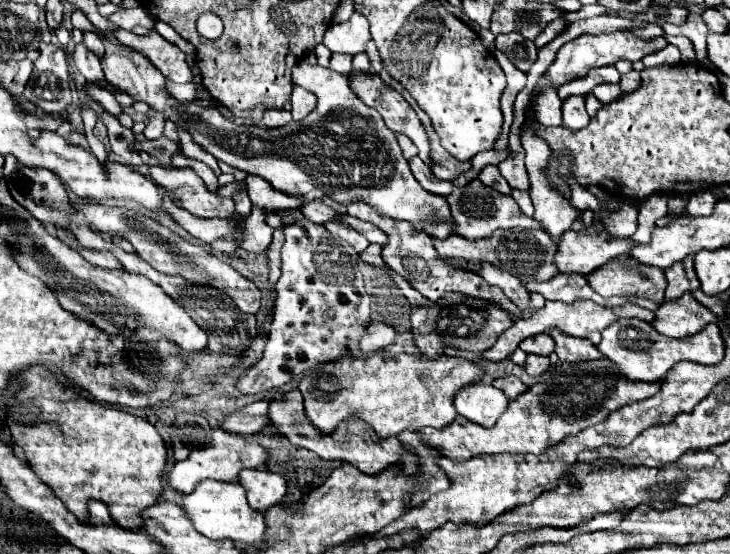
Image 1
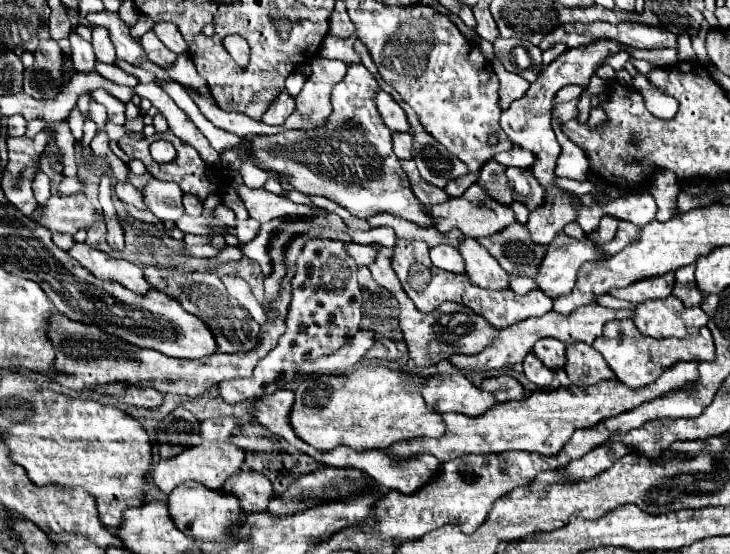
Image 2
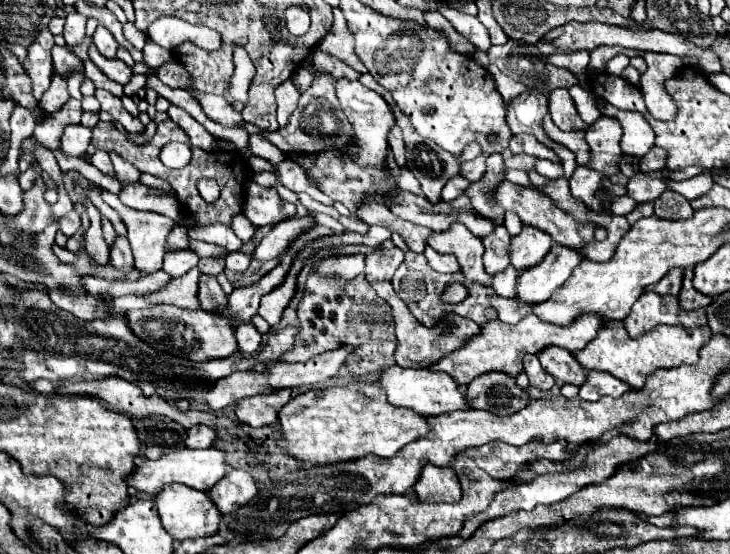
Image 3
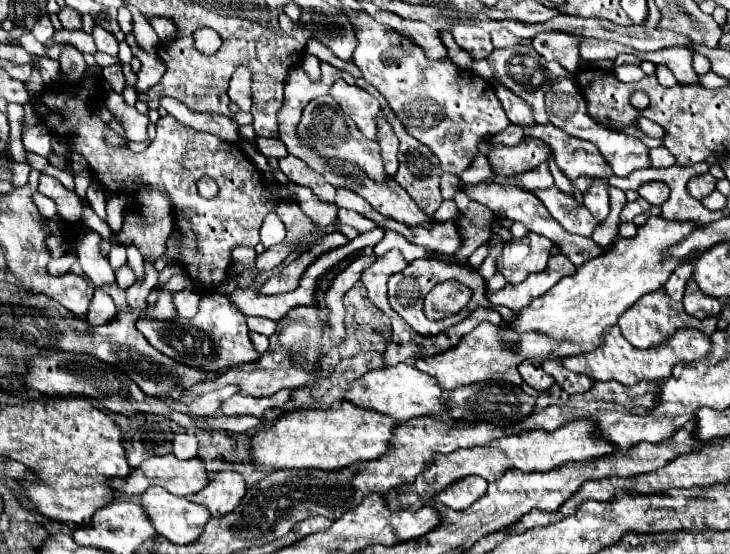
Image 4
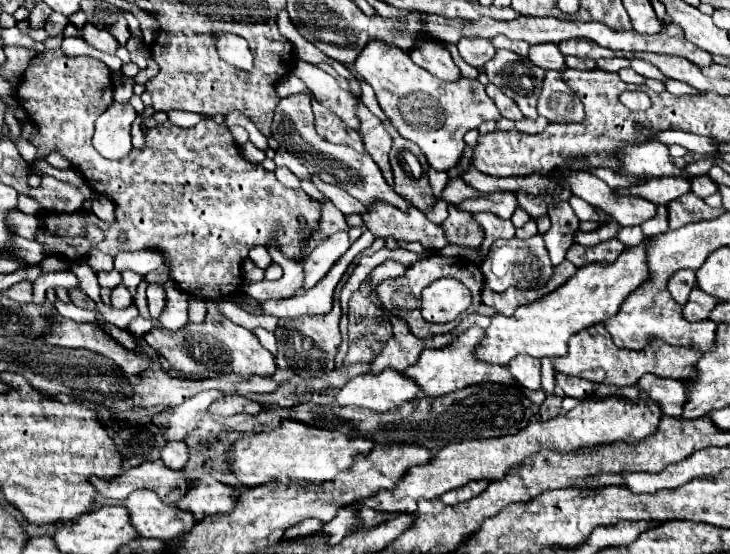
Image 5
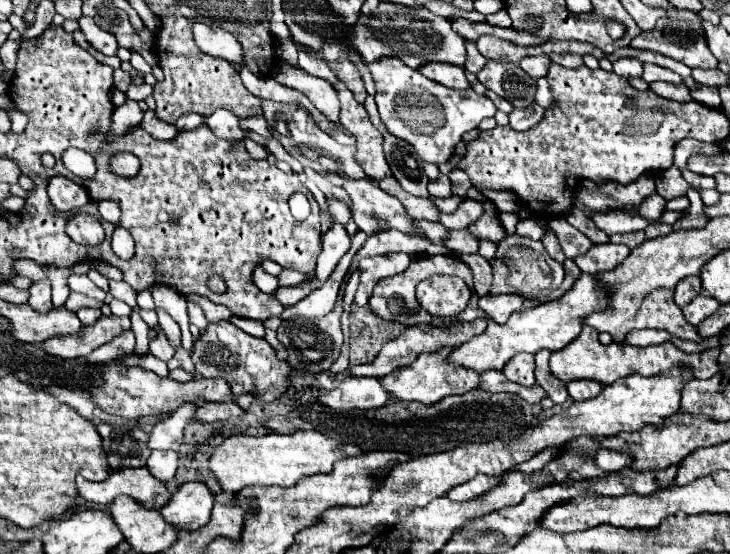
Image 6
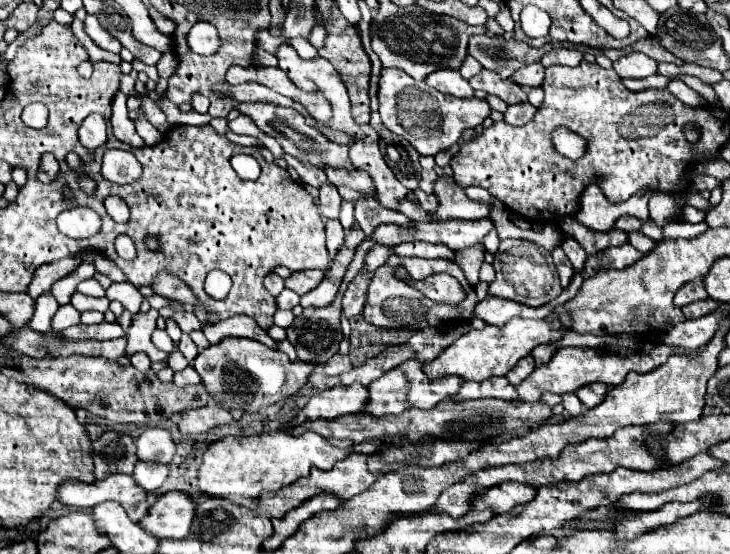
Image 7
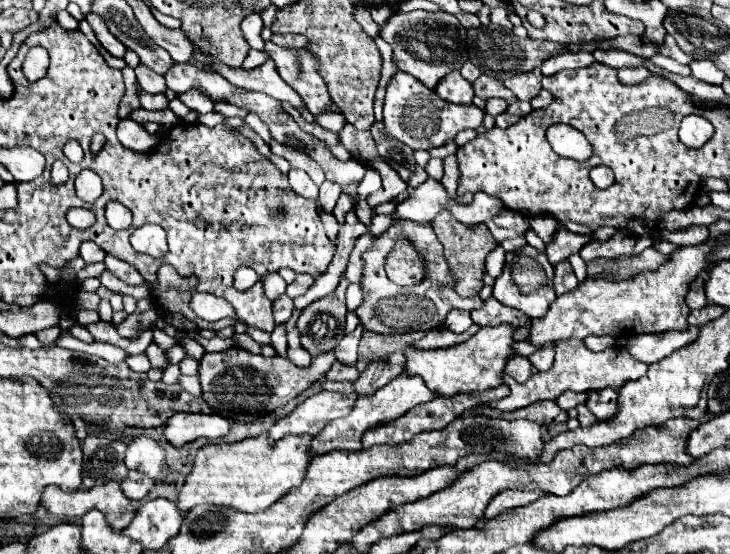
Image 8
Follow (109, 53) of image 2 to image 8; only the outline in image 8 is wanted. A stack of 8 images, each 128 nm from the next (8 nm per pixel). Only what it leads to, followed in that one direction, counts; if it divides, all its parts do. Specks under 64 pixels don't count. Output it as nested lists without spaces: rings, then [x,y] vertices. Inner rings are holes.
[[[90,12],[90,14],[86,16],[86,20],[90,22],[90,26],[92,26],[96,38],[100,40],[100,44],[102,44],[102,46],[112,54],[112,56],[124,56],[126,46],[124,46],[120,40],[116,40],[116,38],[108,32],[104,20],[102,20],[98,14],[92,14],[92,12]]]

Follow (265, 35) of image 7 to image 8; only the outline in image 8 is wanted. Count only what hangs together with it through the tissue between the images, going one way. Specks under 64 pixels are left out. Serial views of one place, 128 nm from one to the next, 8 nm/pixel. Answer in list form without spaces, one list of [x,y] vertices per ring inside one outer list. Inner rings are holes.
[[[250,14],[244,22],[242,22],[242,32],[244,38],[248,40],[251,48],[264,48],[264,40],[262,40],[262,18],[260,14]]]

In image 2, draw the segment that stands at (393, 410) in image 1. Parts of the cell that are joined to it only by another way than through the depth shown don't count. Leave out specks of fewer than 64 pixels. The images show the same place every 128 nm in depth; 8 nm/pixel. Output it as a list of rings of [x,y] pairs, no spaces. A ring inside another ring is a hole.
[[[364,364],[350,374],[320,376],[306,380],[296,388],[296,402],[292,406],[290,424],[296,434],[320,452],[328,452],[340,444],[354,450],[388,448],[398,440],[432,436],[440,438],[446,424],[440,412],[428,410],[426,400],[420,396],[424,376],[384,364]],[[412,378],[412,392],[406,392],[406,382]]]

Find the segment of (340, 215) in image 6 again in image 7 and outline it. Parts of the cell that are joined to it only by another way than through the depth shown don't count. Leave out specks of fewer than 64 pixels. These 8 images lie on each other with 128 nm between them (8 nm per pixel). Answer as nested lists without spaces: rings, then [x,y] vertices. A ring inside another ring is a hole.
[[[326,182],[320,186],[320,196],[318,196],[318,206],[320,206],[320,212],[322,216],[326,218],[338,218],[340,214],[340,194],[336,192],[336,186]]]

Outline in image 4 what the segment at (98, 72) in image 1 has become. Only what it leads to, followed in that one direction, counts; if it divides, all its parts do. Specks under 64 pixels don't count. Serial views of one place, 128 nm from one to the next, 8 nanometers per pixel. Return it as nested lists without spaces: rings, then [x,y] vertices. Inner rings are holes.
[[[62,6],[62,12],[58,14],[58,18],[60,18],[64,30],[82,30],[82,20],[80,20],[80,14],[76,10]]]

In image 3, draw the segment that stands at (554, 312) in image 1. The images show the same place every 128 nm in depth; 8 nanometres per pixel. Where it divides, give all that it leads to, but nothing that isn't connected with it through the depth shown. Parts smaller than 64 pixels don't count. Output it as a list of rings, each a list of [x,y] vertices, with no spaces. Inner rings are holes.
[[[534,314],[526,316],[518,324],[502,324],[502,322],[488,322],[482,326],[480,334],[470,338],[466,346],[454,350],[452,354],[444,356],[438,364],[434,364],[434,370],[448,372],[458,384],[470,384],[476,376],[498,370],[506,372],[510,376],[518,376],[522,372],[522,358],[524,354],[538,354],[546,346],[560,346],[570,352],[582,350],[590,340],[596,338],[596,328],[602,324],[600,316],[580,316],[580,320],[574,320],[570,326],[556,326],[556,324],[544,324]]]

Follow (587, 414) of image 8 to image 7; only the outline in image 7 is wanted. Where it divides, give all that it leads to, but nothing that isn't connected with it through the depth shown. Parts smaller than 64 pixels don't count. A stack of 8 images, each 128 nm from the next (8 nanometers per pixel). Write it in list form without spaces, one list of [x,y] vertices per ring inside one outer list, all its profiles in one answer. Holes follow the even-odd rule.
[[[566,393],[561,395],[562,406],[566,408],[566,412],[572,416],[572,414],[580,414],[584,410],[584,406],[580,404],[580,400],[574,393]]]

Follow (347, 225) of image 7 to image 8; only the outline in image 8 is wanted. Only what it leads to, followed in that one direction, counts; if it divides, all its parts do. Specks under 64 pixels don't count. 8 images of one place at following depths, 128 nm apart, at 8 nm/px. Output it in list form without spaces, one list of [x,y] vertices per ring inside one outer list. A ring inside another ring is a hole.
[[[342,194],[342,196],[340,196],[340,200],[336,202],[336,206],[334,206],[334,212],[332,212],[332,214],[342,222],[342,220],[344,220],[344,216],[352,210],[352,206],[354,206],[354,200],[352,200],[348,194]]]

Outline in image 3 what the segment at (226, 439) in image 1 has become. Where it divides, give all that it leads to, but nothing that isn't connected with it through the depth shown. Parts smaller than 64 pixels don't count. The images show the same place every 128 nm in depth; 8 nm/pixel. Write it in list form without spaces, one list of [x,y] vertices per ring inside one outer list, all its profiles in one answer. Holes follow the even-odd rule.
[[[182,448],[176,452],[164,454],[156,462],[152,462],[152,460],[140,462],[136,472],[132,476],[128,476],[128,484],[132,488],[148,492],[148,494],[156,494],[156,492],[160,492],[160,488],[174,484],[174,482],[186,484],[190,488],[198,488],[202,492],[208,492],[208,488],[212,488],[224,474],[226,474],[226,452],[224,450],[218,450],[218,448],[208,448],[208,450]]]

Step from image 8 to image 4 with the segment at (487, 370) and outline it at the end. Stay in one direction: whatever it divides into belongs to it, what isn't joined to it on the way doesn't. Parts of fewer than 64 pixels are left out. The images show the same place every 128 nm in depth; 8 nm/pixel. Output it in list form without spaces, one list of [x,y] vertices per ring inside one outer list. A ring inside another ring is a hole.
[[[648,216],[648,220],[638,226],[634,238],[618,238],[606,254],[578,266],[576,274],[560,280],[544,296],[536,298],[528,308],[516,314],[512,322],[506,322],[512,330],[502,336],[504,342],[508,348],[514,348],[520,342],[520,332],[538,330],[560,342],[560,346],[550,354],[552,358],[564,358],[598,348],[604,342],[604,330],[616,326],[618,318],[632,308],[640,296],[660,290],[676,266],[688,262],[694,264],[698,260],[696,252],[684,260],[664,258],[664,250],[680,244],[684,236],[694,230],[694,226],[696,224],[668,222],[662,216]]]

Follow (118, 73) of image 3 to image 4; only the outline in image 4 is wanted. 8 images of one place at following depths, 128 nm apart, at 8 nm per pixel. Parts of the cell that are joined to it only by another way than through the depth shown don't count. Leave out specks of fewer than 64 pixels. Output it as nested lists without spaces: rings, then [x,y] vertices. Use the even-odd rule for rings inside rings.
[[[58,30],[54,34],[54,40],[56,42],[68,42],[72,46],[76,46],[83,54],[92,54],[94,55],[97,52],[96,45],[90,34],[86,32],[66,32],[66,30]]]

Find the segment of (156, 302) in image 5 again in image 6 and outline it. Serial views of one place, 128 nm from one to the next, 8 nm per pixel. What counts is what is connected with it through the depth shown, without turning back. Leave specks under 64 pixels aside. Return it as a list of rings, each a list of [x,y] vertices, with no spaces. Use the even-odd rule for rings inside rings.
[[[156,308],[156,314],[158,314],[158,324],[162,326],[166,338],[170,340],[170,344],[172,344],[174,348],[178,348],[178,346],[180,346],[180,326],[178,326],[164,310]]]

